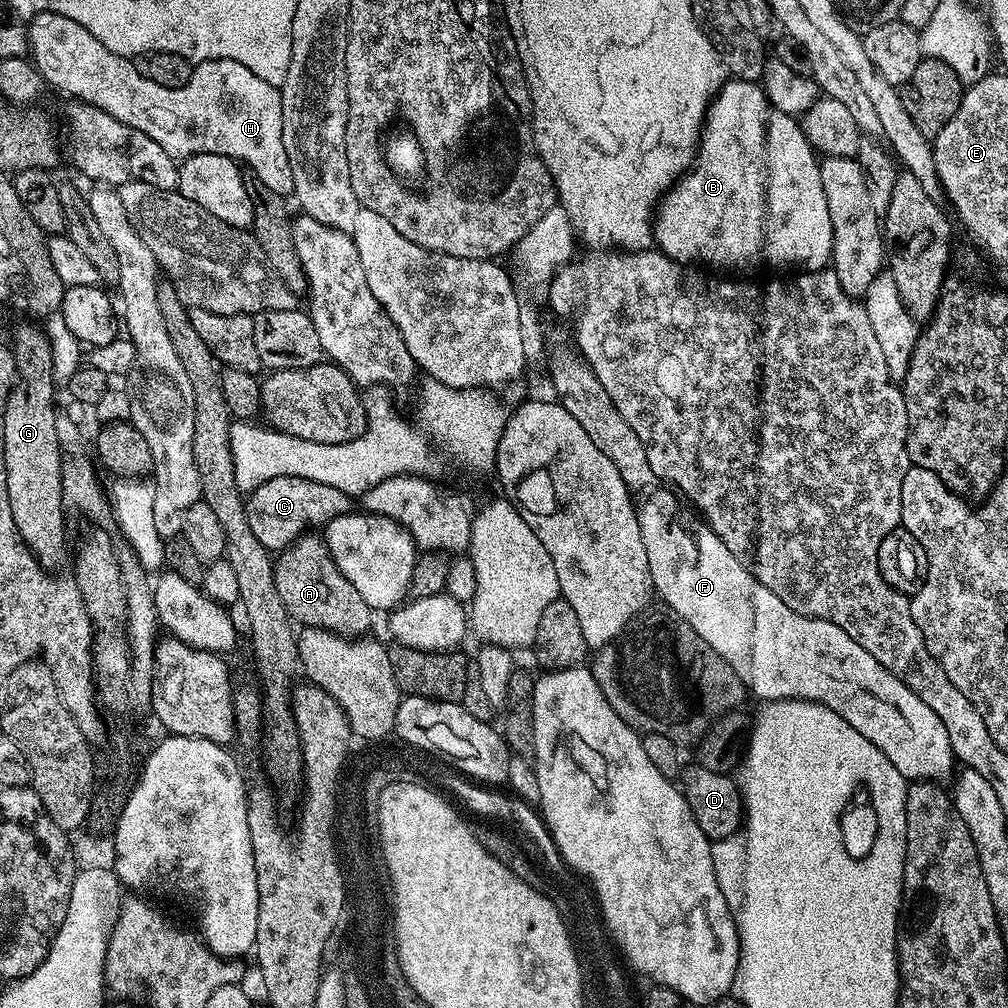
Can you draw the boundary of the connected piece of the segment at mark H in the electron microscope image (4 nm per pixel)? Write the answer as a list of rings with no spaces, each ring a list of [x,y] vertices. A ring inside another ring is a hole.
[[[40,12],[27,21],[28,46],[31,63],[35,64],[41,80],[49,89],[57,88],[60,92],[72,96],[77,101],[92,104],[116,120],[126,122],[126,126],[134,126],[134,130],[142,130],[142,134],[150,134],[166,154],[173,158],[183,158],[194,154],[222,154],[239,162],[245,169],[251,170],[274,194],[288,198],[294,193],[294,174],[290,170],[290,162],[286,154],[286,146],[282,146],[282,98],[280,89],[270,86],[270,82],[262,82],[258,74],[250,74],[242,62],[229,60],[202,60],[193,67],[192,77],[185,87],[177,90],[158,86],[158,82],[150,82],[150,78],[142,78],[138,74],[135,63],[129,57],[114,54],[114,50],[106,50],[86,26],[78,26],[78,22],[70,22],[70,18],[62,18],[62,14]],[[220,96],[228,96],[223,104]]]

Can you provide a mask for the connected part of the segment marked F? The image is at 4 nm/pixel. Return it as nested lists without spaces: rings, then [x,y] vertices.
[[[649,491],[644,496],[645,500],[636,504],[636,517],[642,530],[642,542],[646,542],[646,562],[650,562],[650,578],[655,595],[661,596],[671,611],[690,622],[706,646],[718,650],[718,654],[730,662],[734,674],[738,674],[751,695],[753,692],[757,696],[757,701],[808,700],[826,705],[845,718],[867,741],[874,742],[909,782],[942,782],[953,775],[956,759],[945,723],[932,707],[902,682],[900,676],[882,666],[840,626],[825,619],[803,615],[786,606],[786,602],[782,602],[774,590],[762,586],[762,582],[758,582],[758,578],[746,570],[743,562],[734,558],[726,542],[722,542],[722,538],[718,538],[718,534],[714,534],[714,530],[703,519],[693,515],[681,503],[675,491],[656,491]]]

